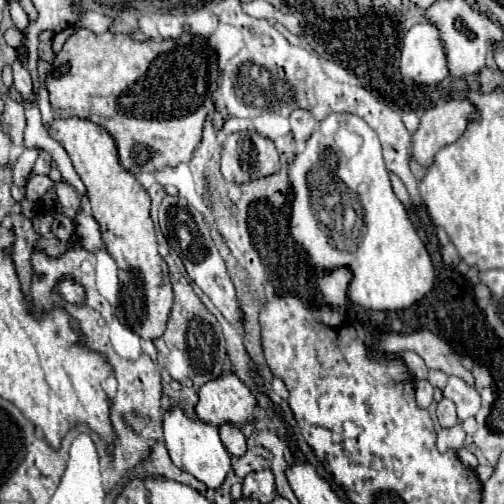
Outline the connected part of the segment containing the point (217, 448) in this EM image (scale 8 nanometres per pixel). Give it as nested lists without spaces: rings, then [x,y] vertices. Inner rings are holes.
[[[175,404],[171,410],[163,414],[163,438],[175,466],[193,474],[199,482],[205,482],[209,488],[219,488],[223,484],[231,468],[231,460],[229,460],[227,448],[219,438],[217,426],[189,418],[185,410],[179,404]]]

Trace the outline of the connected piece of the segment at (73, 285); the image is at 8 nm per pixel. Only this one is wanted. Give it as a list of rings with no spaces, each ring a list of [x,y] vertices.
[[[69,278],[61,280],[61,282],[57,284],[57,290],[59,290],[59,294],[61,294],[67,302],[73,302],[73,304],[83,302],[83,298],[85,298],[83,286],[77,284],[77,282],[73,282],[73,280],[69,280]]]

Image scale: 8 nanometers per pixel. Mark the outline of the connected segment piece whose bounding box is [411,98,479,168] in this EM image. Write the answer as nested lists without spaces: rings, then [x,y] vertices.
[[[455,98],[425,110],[417,132],[413,134],[411,156],[423,168],[429,168],[435,154],[443,146],[453,144],[465,132],[469,120],[473,118],[479,118],[479,114],[465,98]]]

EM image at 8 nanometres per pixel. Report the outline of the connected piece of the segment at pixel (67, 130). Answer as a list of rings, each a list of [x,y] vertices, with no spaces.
[[[55,118],[47,132],[67,150],[75,170],[87,186],[87,196],[91,200],[95,220],[101,226],[105,248],[119,266],[119,300],[127,324],[145,340],[159,338],[165,332],[171,312],[173,290],[167,262],[157,252],[155,228],[149,216],[151,198],[147,190],[139,184],[135,174],[121,166],[113,136],[99,124],[81,118]]]

